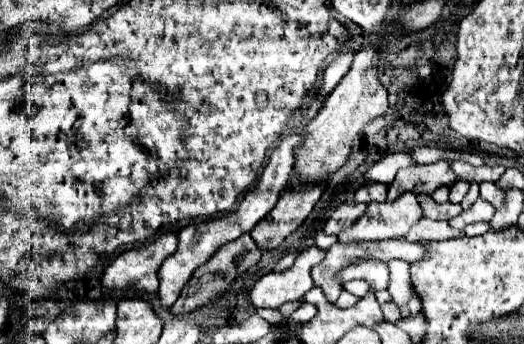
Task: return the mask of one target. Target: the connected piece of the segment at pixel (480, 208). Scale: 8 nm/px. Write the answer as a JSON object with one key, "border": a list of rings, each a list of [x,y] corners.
{"border":[[[479,198],[469,210],[463,210],[457,218],[453,218],[451,226],[453,228],[465,228],[467,224],[473,224],[473,222],[479,222],[479,220],[491,220],[493,214],[495,214],[495,208],[487,200]]]}

